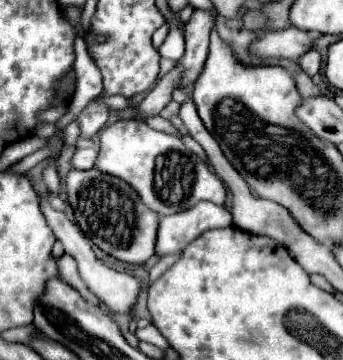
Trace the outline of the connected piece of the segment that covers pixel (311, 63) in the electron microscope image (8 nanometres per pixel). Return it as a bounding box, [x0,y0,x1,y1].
[298,50,320,76]

